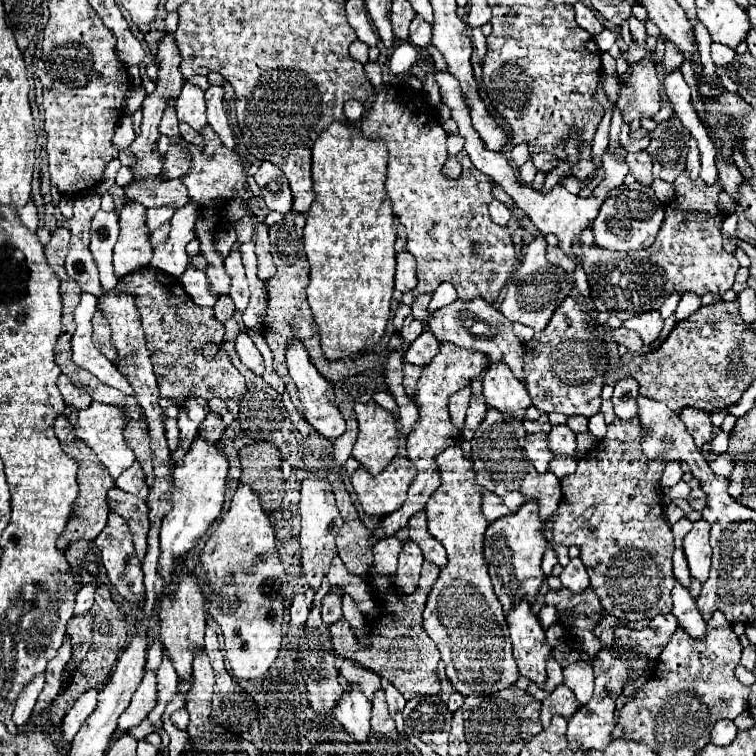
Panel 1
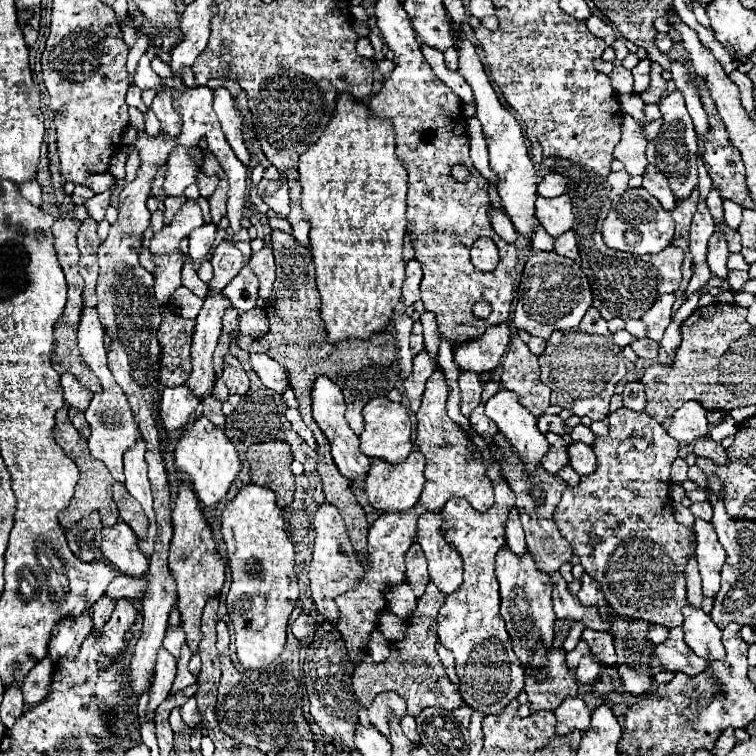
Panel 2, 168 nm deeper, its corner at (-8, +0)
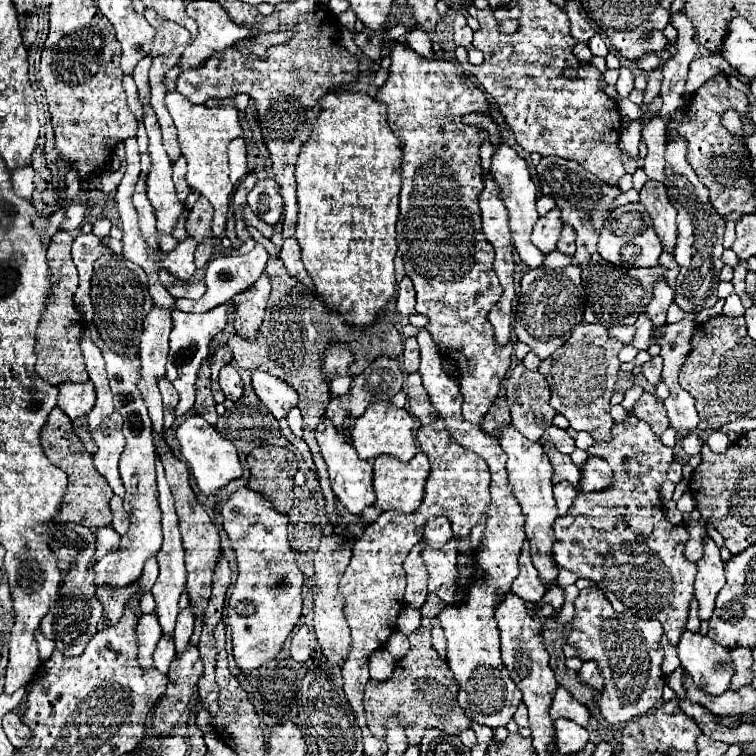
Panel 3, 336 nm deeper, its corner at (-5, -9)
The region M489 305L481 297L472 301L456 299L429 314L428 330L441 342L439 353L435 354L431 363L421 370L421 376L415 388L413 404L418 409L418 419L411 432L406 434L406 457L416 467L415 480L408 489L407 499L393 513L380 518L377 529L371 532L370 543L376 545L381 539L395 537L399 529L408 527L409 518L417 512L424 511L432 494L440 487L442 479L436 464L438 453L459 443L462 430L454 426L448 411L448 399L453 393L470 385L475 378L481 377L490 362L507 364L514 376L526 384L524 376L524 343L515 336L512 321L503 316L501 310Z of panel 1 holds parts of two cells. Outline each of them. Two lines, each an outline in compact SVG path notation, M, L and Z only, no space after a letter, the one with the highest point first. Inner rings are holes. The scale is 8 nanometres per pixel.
M476 297L472 301L462 301L456 299L429 314L428 330L440 342L454 343L455 345L467 349L482 351L489 356L490 362L500 362L507 364L514 376L526 384L524 376L524 343L515 336L512 321L503 316L501 310L497 310L494 305L489 305L481 297Z
M441 342L439 353L435 354L431 363L425 365L421 370L421 376L415 388L415 398L413 404L418 409L418 419L411 432L406 434L406 457L416 467L415 480L408 489L407 499L403 505L393 513L380 518L377 529L371 532L370 543L376 545L381 539L395 537L399 529L408 527L409 518L417 512L424 511L425 506L432 494L440 487L442 479L439 467L436 464L438 453L444 449L451 448L459 443L462 438L462 430L454 426L448 411L448 399L453 393L461 388L470 385L475 378L481 377L489 366L489 356L482 351L459 347L454 343Z

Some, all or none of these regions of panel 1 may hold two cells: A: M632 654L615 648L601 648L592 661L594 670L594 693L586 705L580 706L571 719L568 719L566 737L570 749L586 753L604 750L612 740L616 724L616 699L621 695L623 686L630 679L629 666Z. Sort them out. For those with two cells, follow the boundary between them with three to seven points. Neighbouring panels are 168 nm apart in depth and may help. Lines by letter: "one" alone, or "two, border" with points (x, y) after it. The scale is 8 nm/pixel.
A: one

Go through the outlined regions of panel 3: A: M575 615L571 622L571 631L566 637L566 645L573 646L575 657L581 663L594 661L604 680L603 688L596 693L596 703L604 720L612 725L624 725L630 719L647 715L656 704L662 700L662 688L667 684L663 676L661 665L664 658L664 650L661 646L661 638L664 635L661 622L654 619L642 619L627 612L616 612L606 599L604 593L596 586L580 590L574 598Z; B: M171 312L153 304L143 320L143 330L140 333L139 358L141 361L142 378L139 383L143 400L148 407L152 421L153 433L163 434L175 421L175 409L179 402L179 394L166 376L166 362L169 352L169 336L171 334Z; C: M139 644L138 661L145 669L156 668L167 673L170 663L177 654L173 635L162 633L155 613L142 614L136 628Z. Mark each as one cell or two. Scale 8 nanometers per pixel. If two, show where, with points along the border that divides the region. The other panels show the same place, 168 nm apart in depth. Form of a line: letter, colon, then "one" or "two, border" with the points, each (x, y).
A: one
B: two, border (164, 377), (159, 377), (156, 380), (156, 385), (162, 398), (162, 424), (165, 429)
C: two, border (163, 634), (153, 648), (153, 667)

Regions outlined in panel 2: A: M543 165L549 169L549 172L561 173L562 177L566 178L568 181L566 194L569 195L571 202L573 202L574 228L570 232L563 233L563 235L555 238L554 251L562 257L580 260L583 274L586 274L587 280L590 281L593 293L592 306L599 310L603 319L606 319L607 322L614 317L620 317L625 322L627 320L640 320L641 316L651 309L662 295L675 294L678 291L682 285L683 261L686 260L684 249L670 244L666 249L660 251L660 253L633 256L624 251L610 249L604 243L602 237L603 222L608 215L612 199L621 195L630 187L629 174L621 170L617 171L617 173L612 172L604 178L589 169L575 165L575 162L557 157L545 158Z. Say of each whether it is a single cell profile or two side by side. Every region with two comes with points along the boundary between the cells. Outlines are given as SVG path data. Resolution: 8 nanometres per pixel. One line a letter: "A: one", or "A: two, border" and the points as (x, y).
A: two, border (572, 230), (577, 239), (580, 259)

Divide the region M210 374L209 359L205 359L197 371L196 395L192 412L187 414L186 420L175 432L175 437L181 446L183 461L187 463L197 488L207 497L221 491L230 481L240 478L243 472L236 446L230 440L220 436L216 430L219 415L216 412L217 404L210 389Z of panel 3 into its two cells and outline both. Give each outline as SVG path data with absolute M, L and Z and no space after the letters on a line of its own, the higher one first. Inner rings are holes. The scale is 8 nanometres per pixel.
M205 359L197 371L195 382L196 395L192 412L198 413L198 415L201 416L201 418L204 418L208 424L216 427L219 415L216 412L217 404L214 401L213 393L210 389L210 374L209 359Z
M190 412L186 420L178 426L176 439L180 443L183 461L187 463L197 488L205 496L221 491L230 481L242 476L242 464L234 443L220 436L216 427L208 424L198 413Z

